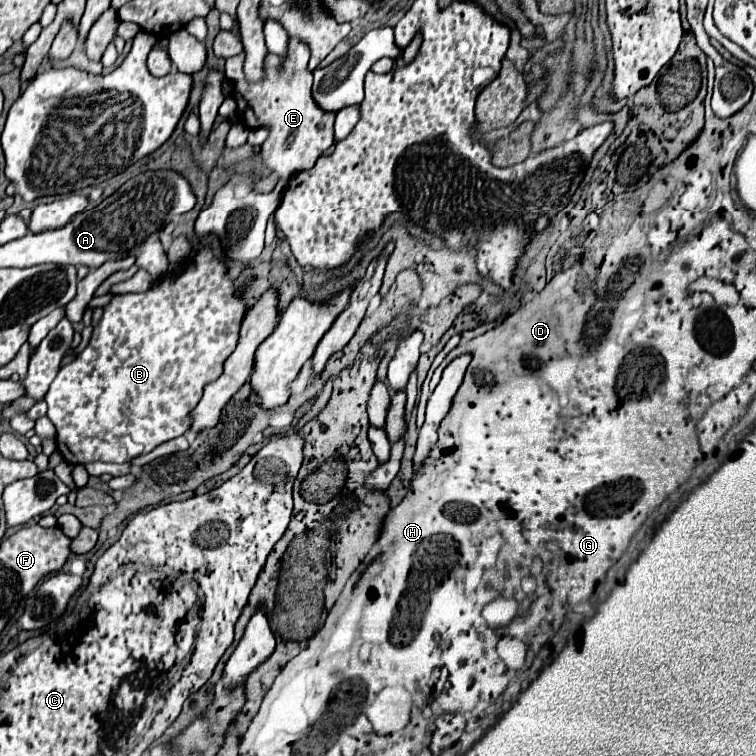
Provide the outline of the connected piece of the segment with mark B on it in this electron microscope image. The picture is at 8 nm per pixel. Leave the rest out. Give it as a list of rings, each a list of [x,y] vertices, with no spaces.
[[[201,246],[195,254],[191,254],[189,256],[189,264],[183,268],[181,276],[163,276],[163,278],[155,280],[147,292],[141,292],[141,294],[119,294],[119,296],[113,296],[111,302],[103,308],[101,320],[97,324],[93,324],[93,334],[91,334],[91,340],[89,340],[87,348],[83,352],[79,352],[67,366],[63,366],[59,370],[59,374],[53,380],[49,392],[45,394],[45,402],[49,406],[47,418],[55,424],[55,430],[57,430],[57,450],[63,456],[63,460],[73,464],[73,466],[75,464],[95,462],[95,460],[125,464],[125,462],[133,460],[135,456],[151,452],[153,448],[157,448],[159,444],[163,444],[167,440],[183,436],[189,430],[189,426],[191,426],[191,410],[201,400],[203,386],[207,382],[211,382],[211,380],[221,376],[223,362],[237,348],[239,328],[241,328],[241,322],[245,318],[245,312],[247,312],[245,300],[235,290],[233,280],[227,276],[227,266],[213,254],[211,246]]]

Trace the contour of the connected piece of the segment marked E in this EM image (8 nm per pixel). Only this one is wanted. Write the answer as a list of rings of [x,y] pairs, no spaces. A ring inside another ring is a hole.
[[[289,38],[285,58],[279,58],[277,54],[265,56],[265,80],[261,80],[261,84],[249,84],[245,80],[243,62],[245,52],[227,58],[225,62],[225,74],[231,82],[233,98],[235,102],[243,100],[247,110],[255,116],[251,128],[269,130],[269,136],[261,146],[261,158],[265,166],[279,176],[279,180],[287,182],[289,176],[313,168],[315,160],[333,144],[335,114],[323,112],[311,98],[313,74],[307,70],[309,46],[303,40]],[[285,156],[293,156],[293,160],[285,160]]]

